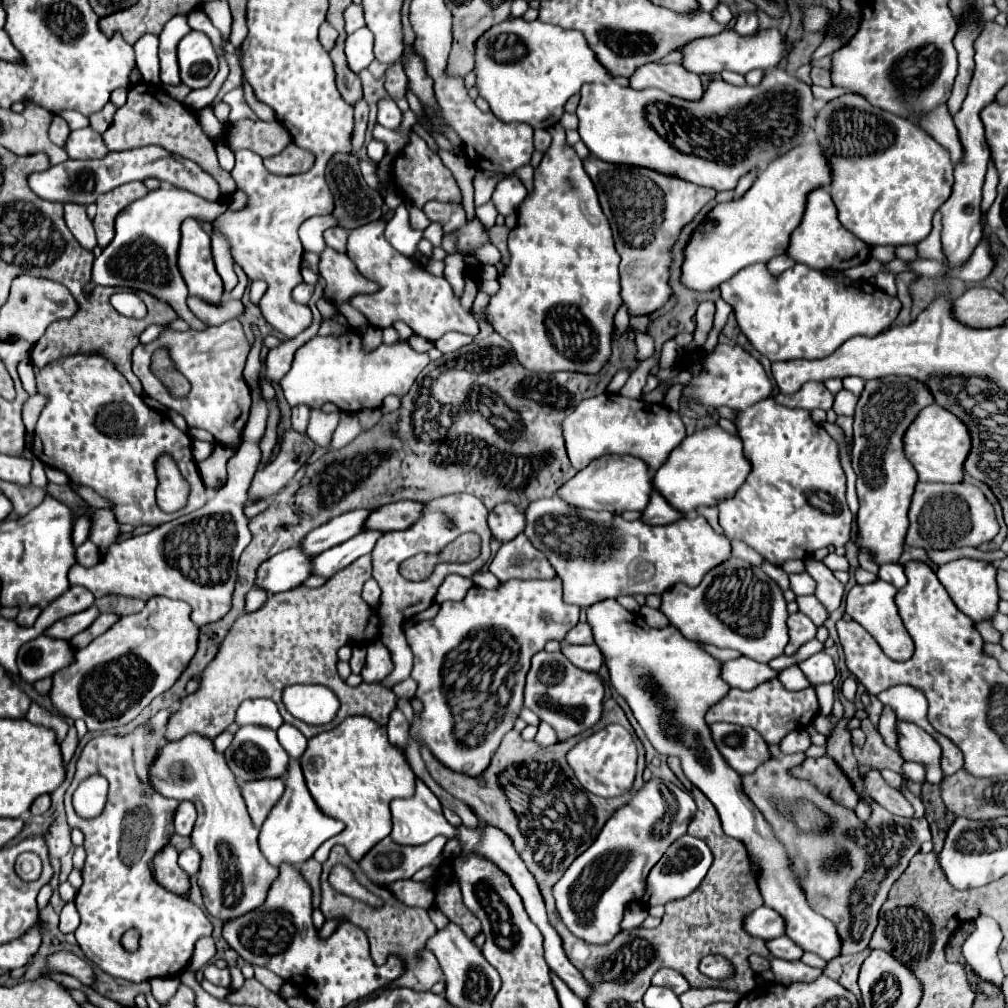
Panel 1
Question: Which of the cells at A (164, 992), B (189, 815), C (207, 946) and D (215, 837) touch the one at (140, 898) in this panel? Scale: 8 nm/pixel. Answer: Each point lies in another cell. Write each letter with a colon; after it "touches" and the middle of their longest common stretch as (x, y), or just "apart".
A: touches (164, 977)
B: touches (174, 816)
C: touches (194, 947)
D: touches (148, 779)

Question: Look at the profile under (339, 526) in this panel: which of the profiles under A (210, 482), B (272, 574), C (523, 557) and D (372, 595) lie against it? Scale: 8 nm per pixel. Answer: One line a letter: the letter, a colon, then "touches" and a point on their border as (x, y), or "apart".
A: apart
B: touches (303, 550)
C: apart
D: apart

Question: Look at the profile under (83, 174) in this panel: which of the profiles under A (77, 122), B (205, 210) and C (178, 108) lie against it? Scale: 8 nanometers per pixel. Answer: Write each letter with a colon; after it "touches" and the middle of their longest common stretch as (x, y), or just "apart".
A: apart
B: touches (191, 192)
C: touches (177, 155)

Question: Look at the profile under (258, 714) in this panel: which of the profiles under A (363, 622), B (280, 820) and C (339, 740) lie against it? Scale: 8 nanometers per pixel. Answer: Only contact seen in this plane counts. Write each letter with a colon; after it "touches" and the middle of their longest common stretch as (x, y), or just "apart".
A: touches (263, 697)
B: apart
C: apart

